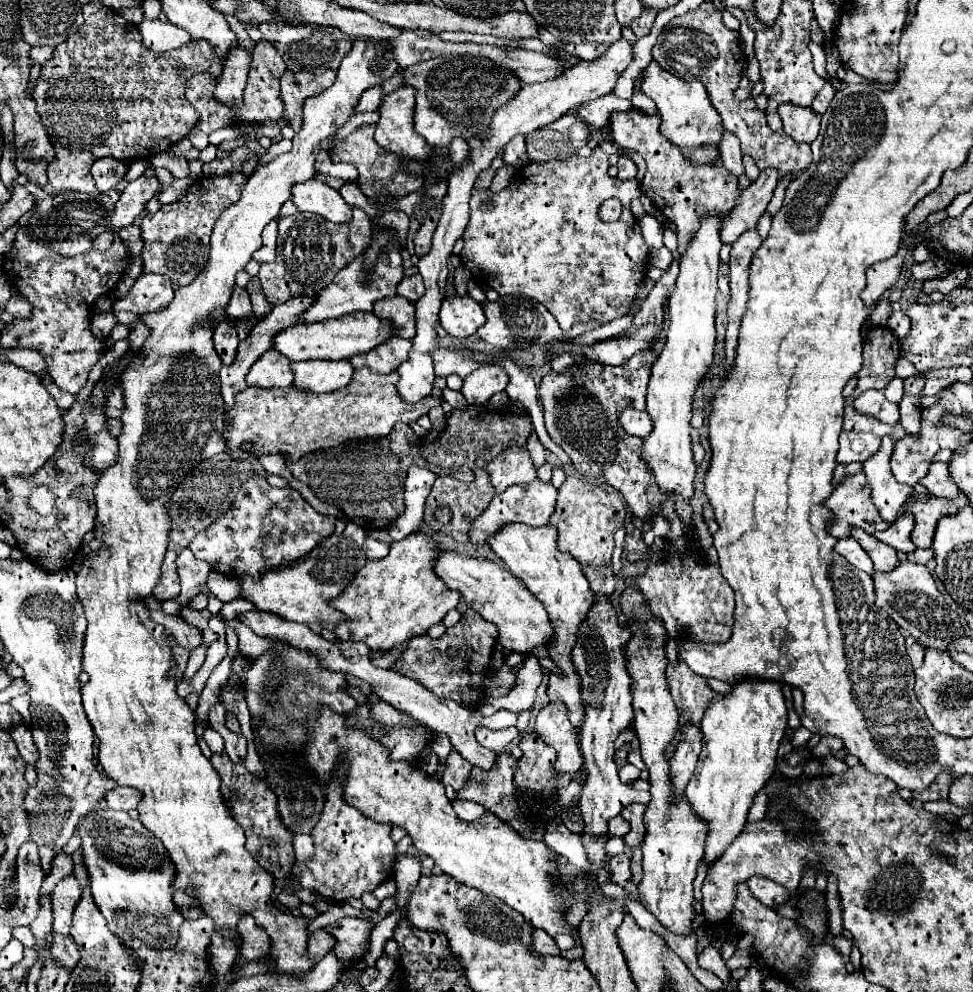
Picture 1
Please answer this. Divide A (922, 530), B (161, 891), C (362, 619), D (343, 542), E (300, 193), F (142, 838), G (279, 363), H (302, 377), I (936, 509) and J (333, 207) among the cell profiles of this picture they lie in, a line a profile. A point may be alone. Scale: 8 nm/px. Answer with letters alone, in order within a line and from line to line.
A I
B F
C
D
E J
G
H

